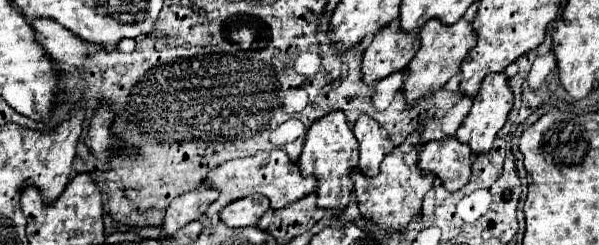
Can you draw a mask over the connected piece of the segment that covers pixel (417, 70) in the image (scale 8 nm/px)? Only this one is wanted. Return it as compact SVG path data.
M432 18L422 26L420 40L422 40L422 46L412 58L412 62L408 64L410 76L404 82L404 92L408 102L414 102L424 94L442 88L460 70L460 64L466 58L468 50L476 44L476 34L472 24L466 22L464 18L460 18L456 24L444 24L438 18Z

